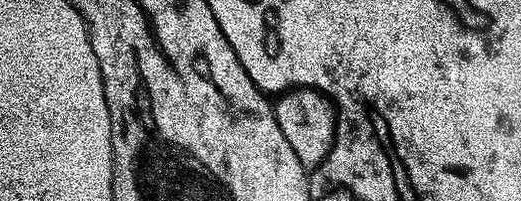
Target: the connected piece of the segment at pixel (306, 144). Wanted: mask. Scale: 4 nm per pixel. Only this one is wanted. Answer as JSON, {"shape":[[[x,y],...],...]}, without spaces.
{"shape":[[[329,83],[323,86],[292,87],[273,100],[274,116],[280,125],[280,133],[284,133],[288,145],[292,145],[292,153],[300,157],[302,166],[307,169],[313,169],[322,163],[334,144],[336,129],[340,125],[338,104],[343,98],[336,88]]]}

